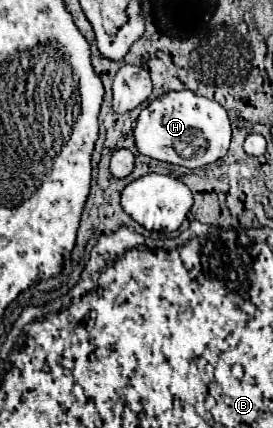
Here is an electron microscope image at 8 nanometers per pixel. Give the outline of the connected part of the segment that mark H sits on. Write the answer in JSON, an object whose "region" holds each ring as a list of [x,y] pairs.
{"region":[[[168,91],[144,107],[136,119],[134,141],[142,155],[156,161],[196,169],[218,161],[230,145],[230,121],[226,109],[192,91]]]}

